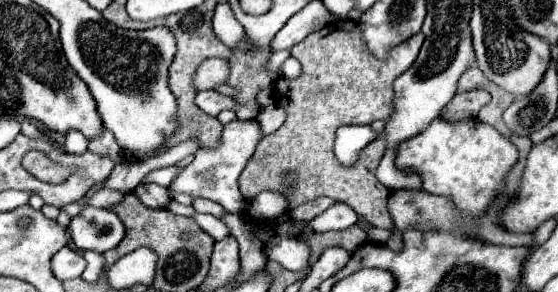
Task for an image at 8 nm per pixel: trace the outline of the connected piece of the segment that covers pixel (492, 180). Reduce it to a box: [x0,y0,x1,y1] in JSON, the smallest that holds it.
[396,120,518,214]

